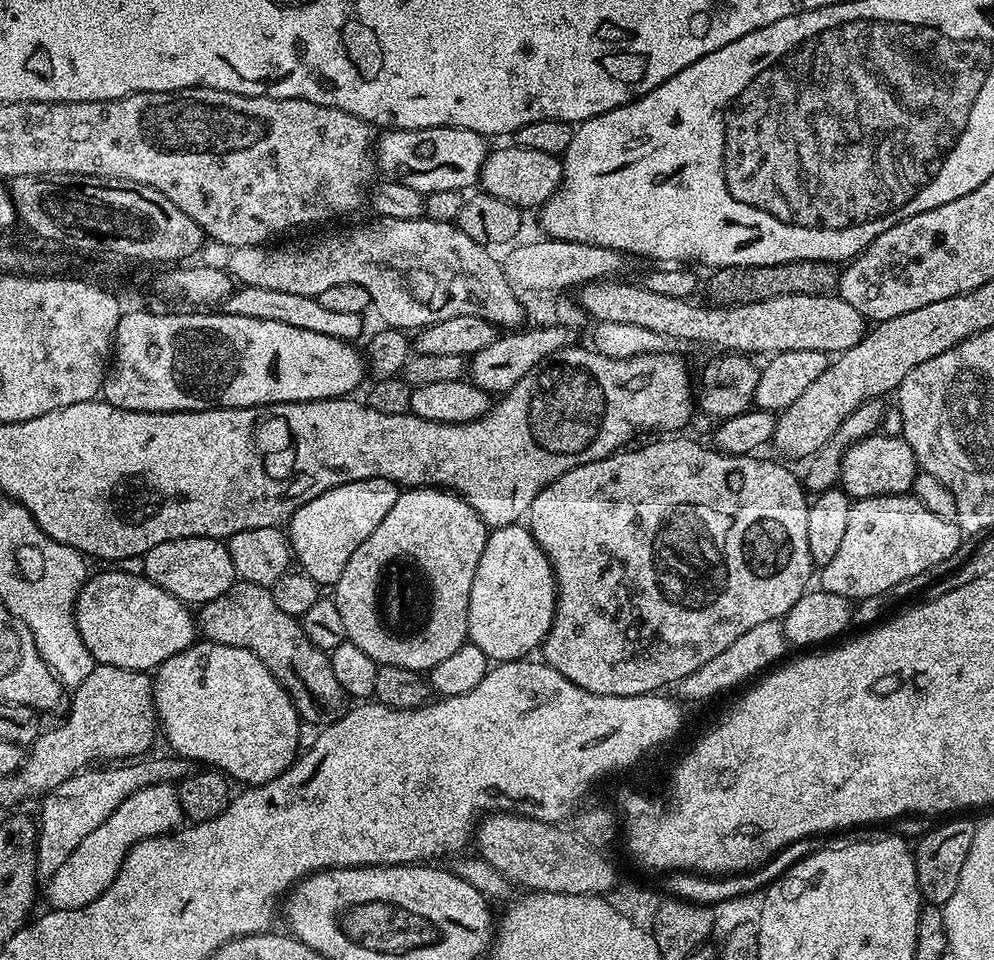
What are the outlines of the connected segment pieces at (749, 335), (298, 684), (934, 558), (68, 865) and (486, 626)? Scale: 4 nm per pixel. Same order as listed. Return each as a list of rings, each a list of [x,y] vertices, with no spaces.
[[[603,278],[589,282],[579,289],[578,303],[589,317],[596,322],[631,322],[634,326],[643,326],[645,330],[654,330],[668,337],[669,341],[701,340],[704,344],[717,344],[717,349],[731,350],[736,354],[752,354],[756,352],[789,352],[790,350],[818,350],[829,354],[843,354],[850,346],[858,346],[864,337],[866,321],[850,302],[846,302],[838,294],[815,296],[814,294],[782,294],[778,298],[766,298],[753,304],[734,304],[731,306],[712,306],[692,304],[691,299],[662,298],[662,294],[654,294],[654,290],[646,290],[639,283],[622,284],[618,278]]]
[[[240,580],[232,584],[226,594],[199,605],[198,632],[204,640],[253,652],[290,694],[296,703],[296,713],[305,725],[333,724],[344,716],[349,707],[349,697],[344,695],[342,685],[334,674],[334,666],[330,666],[329,653],[310,642],[303,623],[297,617],[285,614],[274,606],[274,598],[267,588]]]
[[[916,494],[871,496],[856,500],[842,547],[825,568],[819,569],[818,584],[823,591],[845,596],[850,601],[872,600],[939,564],[944,564],[960,548],[962,533],[955,519],[939,516],[927,508]]]
[[[171,783],[148,785],[126,798],[94,834],[86,834],[79,846],[72,851],[70,858],[56,871],[50,887],[56,891],[55,907],[74,910],[94,902],[115,882],[118,870],[126,854],[138,842],[146,838],[163,836],[182,824],[180,799]]]
[[[523,523],[507,524],[501,528],[491,529],[488,533],[486,550],[482,550],[482,558],[478,558],[478,570],[474,570],[474,586],[470,586],[470,606],[468,607],[468,640],[482,654],[488,656],[489,661],[503,662],[505,660],[522,660],[533,655],[532,652],[541,647],[544,639],[548,636],[548,631],[552,625],[552,620],[556,617],[556,576],[552,573],[552,564],[548,560],[548,555],[538,546],[538,542],[533,538]]]

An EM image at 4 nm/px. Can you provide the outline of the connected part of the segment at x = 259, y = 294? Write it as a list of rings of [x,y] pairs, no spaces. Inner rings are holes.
[[[241,285],[227,297],[222,305],[223,311],[230,316],[262,318],[264,321],[285,322],[302,330],[326,334],[327,337],[354,342],[364,330],[363,313],[337,313],[322,306],[317,297],[289,294],[280,290],[268,290],[265,287]]]

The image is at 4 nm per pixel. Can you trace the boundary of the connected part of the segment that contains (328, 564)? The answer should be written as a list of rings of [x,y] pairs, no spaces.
[[[366,478],[358,482],[339,484],[318,494],[318,498],[301,504],[297,512],[292,515],[292,519],[286,524],[286,535],[288,543],[292,546],[295,563],[307,576],[314,578],[316,584],[336,585],[338,578],[342,578],[342,570],[346,570],[346,562],[350,562],[350,554],[354,554],[354,550],[358,550],[358,546],[362,546],[362,542],[366,542],[366,538],[370,538],[370,534],[374,534],[374,530],[378,530],[382,518],[386,518],[386,514],[390,514],[390,506],[394,506],[394,502],[400,497],[400,494],[401,489],[392,480]]]

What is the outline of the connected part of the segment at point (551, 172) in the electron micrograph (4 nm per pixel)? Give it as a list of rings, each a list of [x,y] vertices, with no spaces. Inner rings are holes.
[[[515,144],[489,151],[480,171],[481,189],[496,198],[515,204],[522,210],[537,209],[556,192],[563,180],[563,161],[540,150],[526,150]]]

